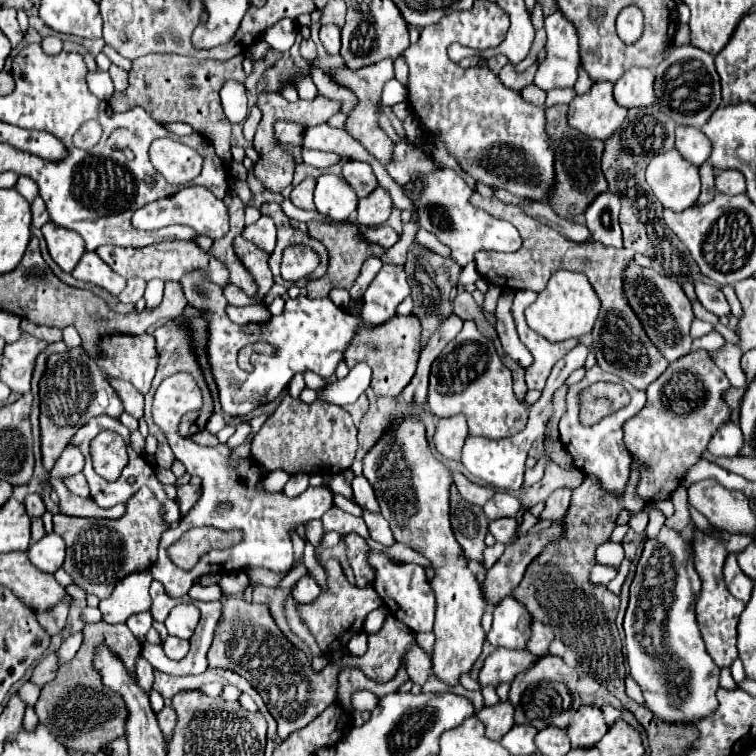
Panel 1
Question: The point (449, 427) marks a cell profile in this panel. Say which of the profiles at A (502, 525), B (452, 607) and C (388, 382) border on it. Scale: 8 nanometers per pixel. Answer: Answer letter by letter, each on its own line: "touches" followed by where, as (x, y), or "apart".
A: apart
B: touches (440, 457)
C: apart

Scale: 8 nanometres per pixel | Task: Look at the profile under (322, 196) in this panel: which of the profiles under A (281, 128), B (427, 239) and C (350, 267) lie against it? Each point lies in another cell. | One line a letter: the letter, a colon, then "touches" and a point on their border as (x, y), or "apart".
A: apart
B: apart
C: touches (341, 221)

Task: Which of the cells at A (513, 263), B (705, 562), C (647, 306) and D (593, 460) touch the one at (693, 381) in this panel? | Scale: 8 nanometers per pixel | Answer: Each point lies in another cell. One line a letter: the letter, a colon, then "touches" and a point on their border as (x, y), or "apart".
A: touches (659, 376)
B: apart
C: touches (679, 358)
D: touches (623, 431)

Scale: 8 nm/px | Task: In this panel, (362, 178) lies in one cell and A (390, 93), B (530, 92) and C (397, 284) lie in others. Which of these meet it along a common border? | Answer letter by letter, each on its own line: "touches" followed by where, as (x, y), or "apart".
A: apart
B: apart
C: apart

